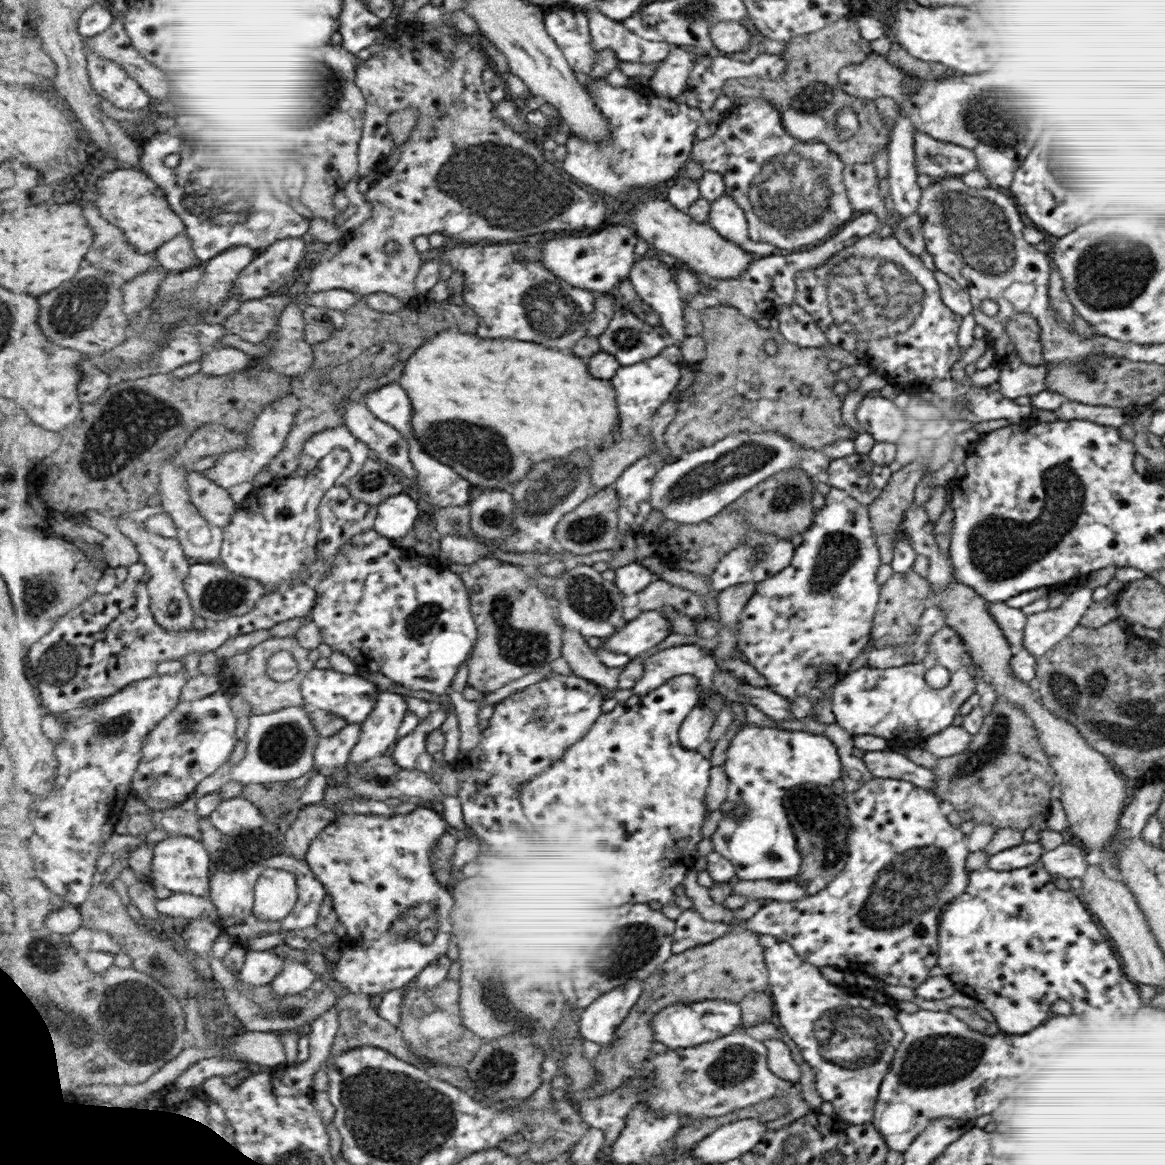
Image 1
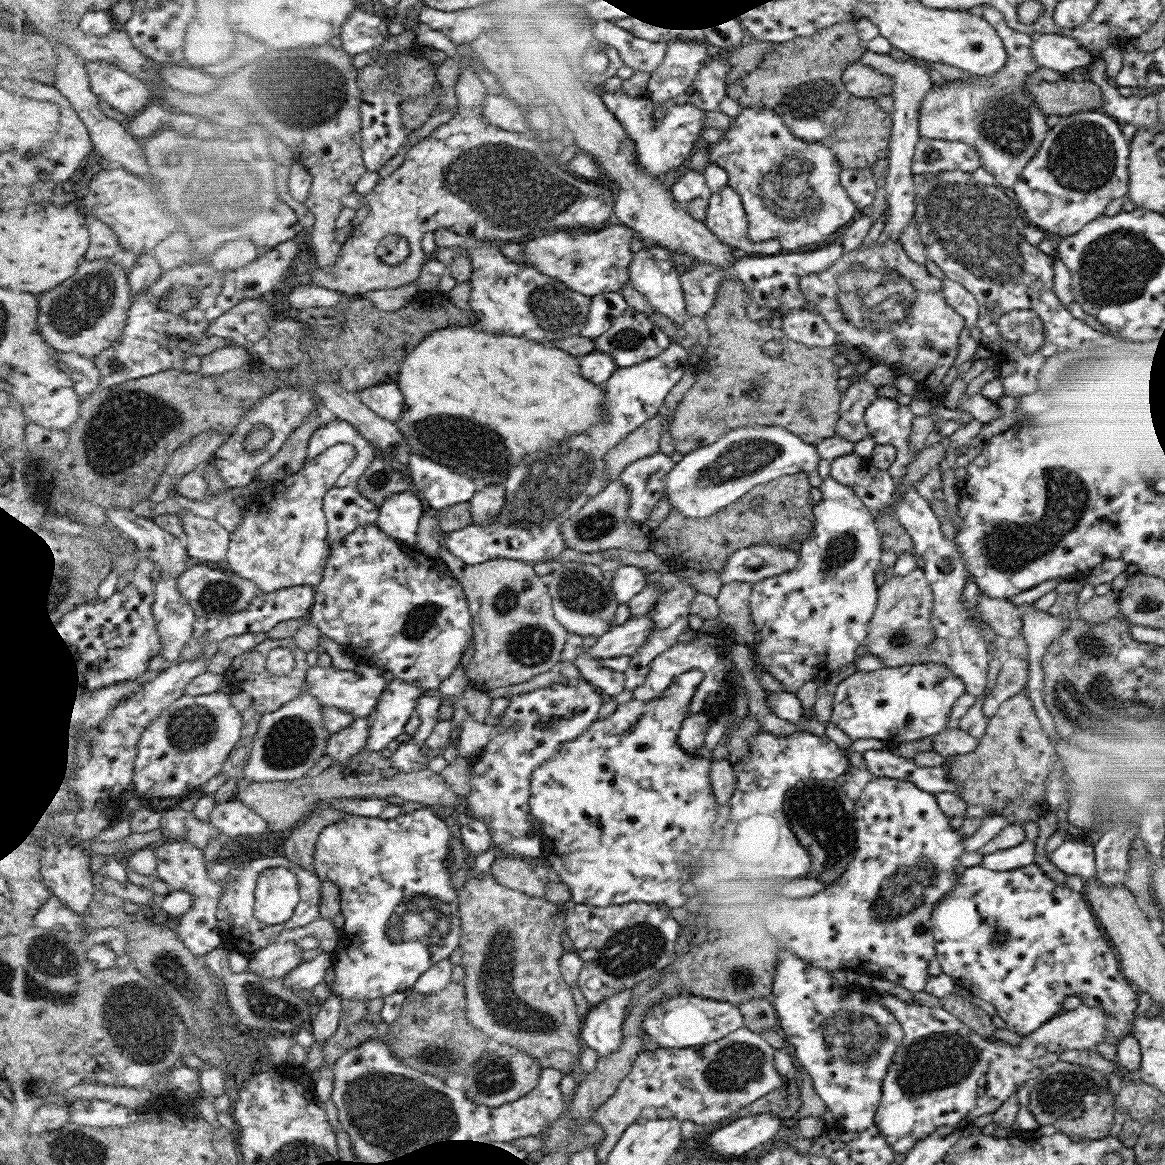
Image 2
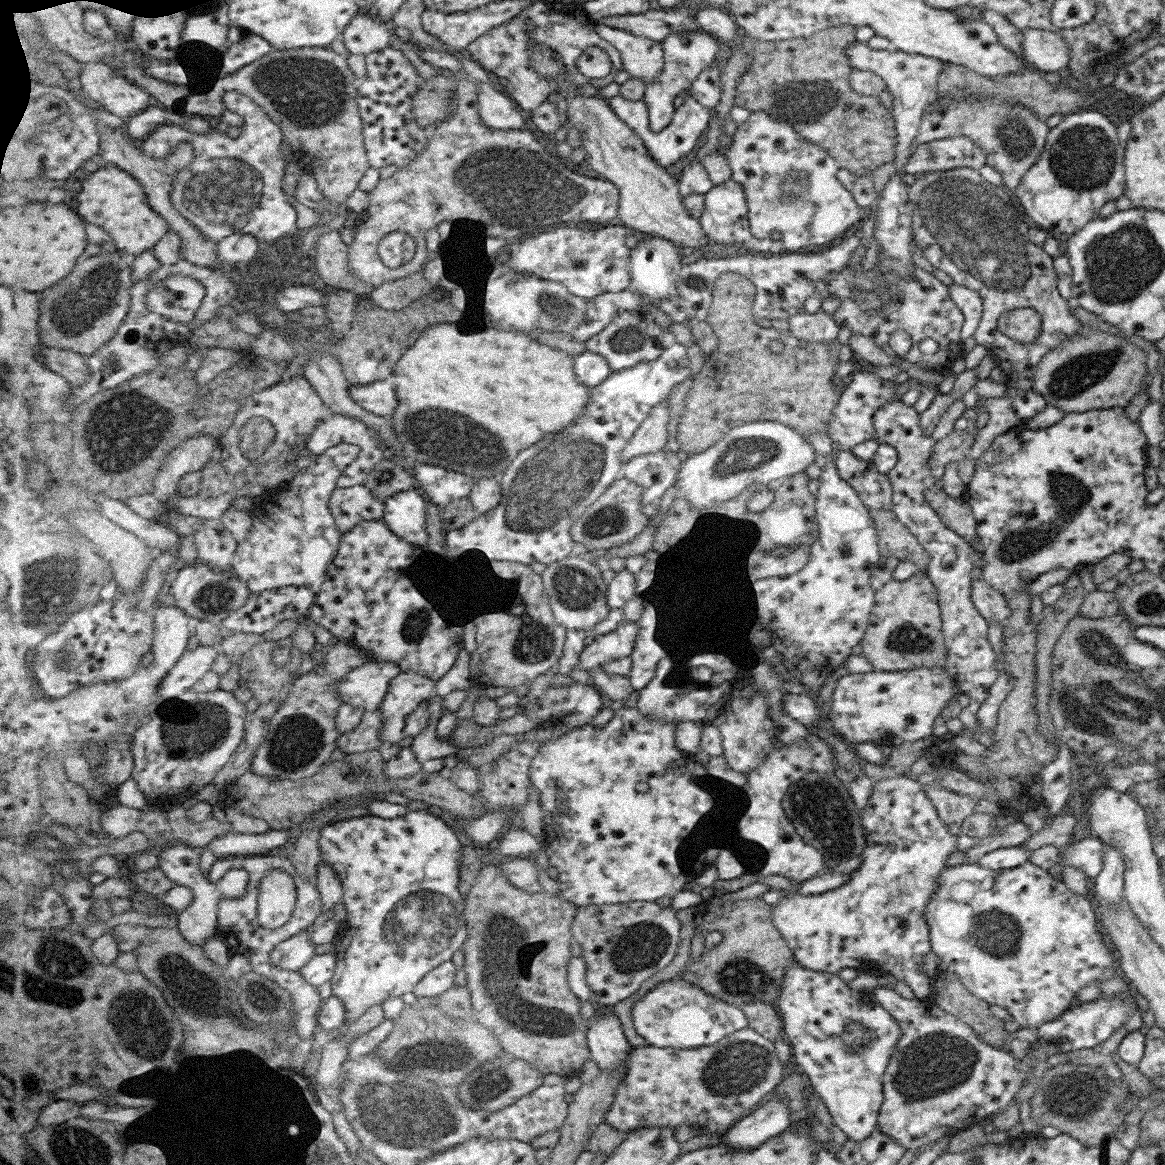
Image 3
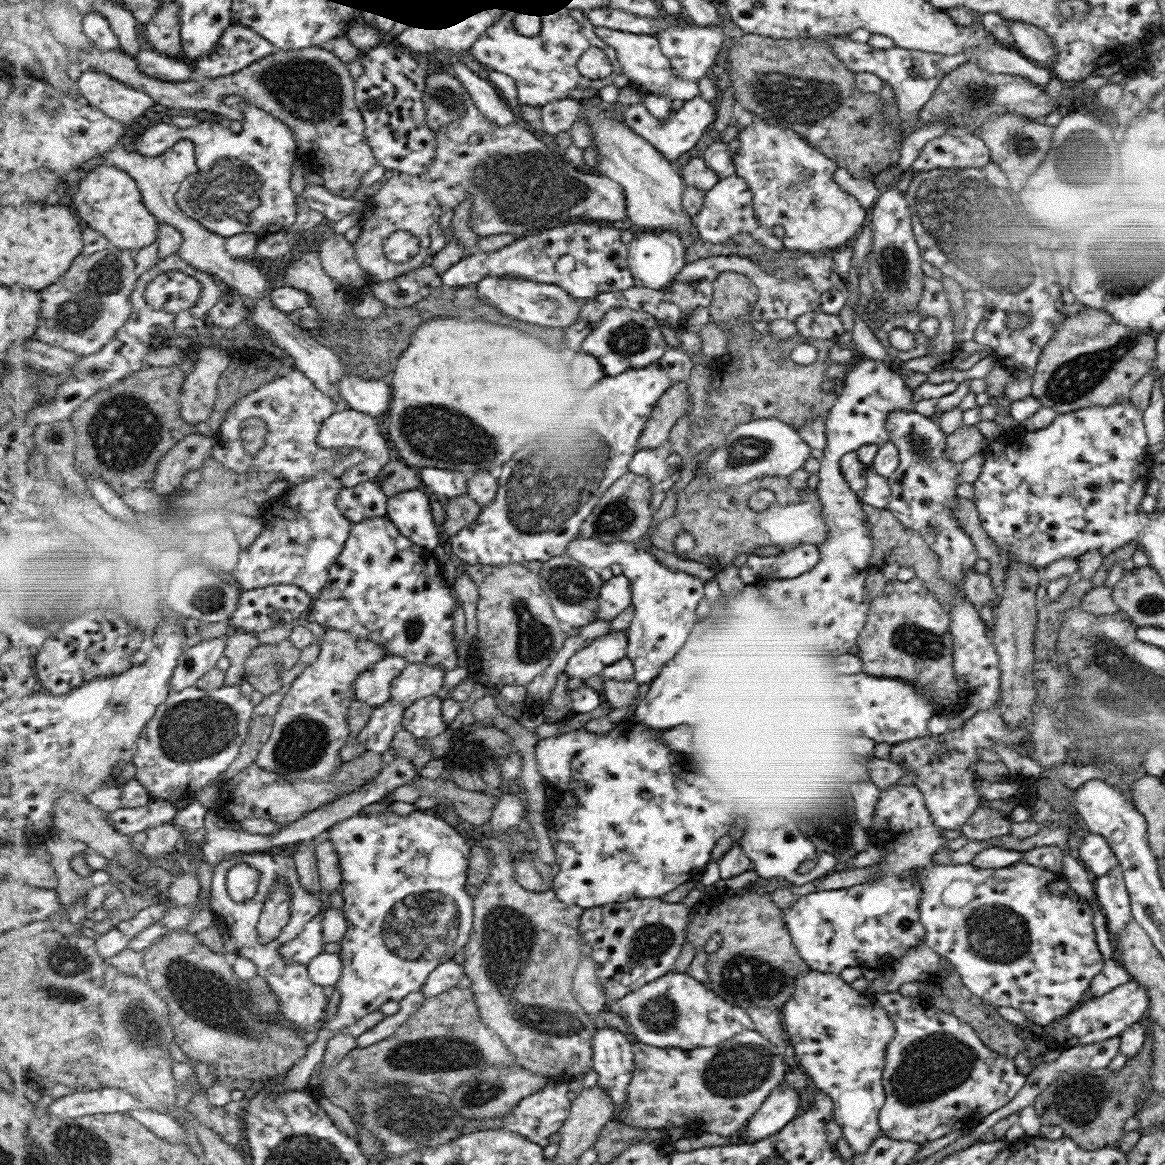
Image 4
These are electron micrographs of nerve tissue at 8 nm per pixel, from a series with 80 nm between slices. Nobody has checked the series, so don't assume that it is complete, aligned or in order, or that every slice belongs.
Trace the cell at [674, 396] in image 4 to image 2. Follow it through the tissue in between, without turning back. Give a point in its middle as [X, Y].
[645, 442]

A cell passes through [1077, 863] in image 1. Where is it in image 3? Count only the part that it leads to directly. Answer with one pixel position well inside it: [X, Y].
[1088, 856]

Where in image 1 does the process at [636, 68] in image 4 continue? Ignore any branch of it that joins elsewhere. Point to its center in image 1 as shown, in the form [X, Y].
[607, 34]

